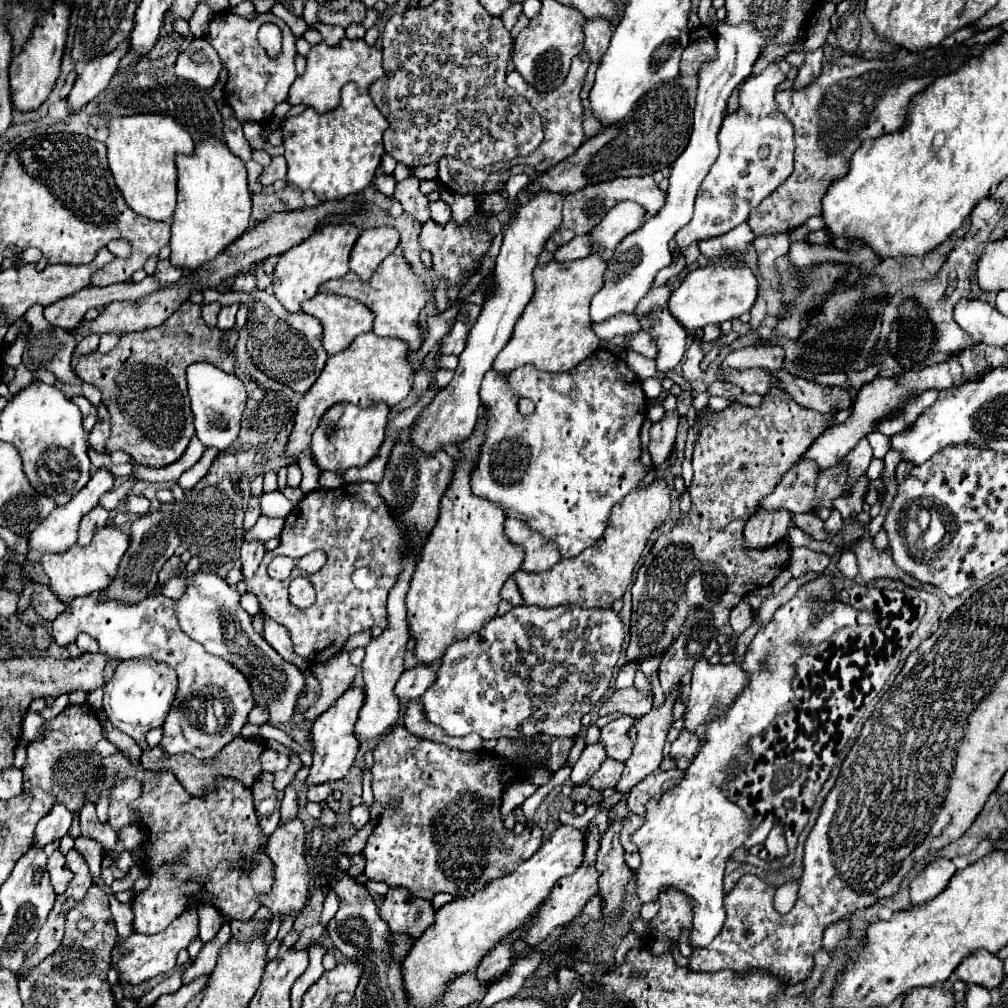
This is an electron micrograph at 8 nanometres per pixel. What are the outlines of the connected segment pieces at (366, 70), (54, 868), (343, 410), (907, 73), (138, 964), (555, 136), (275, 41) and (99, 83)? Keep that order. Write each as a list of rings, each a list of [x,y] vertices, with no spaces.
[[[342,39],[336,47],[328,47],[326,43],[312,45],[306,57],[306,71],[296,77],[288,91],[288,103],[290,105],[306,105],[316,109],[318,113],[326,113],[338,107],[340,103],[340,89],[346,83],[356,83],[358,87],[366,89],[370,87],[376,79],[384,75],[382,69],[382,51],[376,47],[370,47],[364,43],[364,39]]]
[[[56,849],[50,857],[48,857],[48,873],[50,873],[50,881],[54,885],[56,893],[66,891],[66,885],[70,883],[68,879],[72,877],[70,869],[66,867],[66,857],[60,853],[60,849]]]
[[[336,403],[336,407],[330,407],[322,415],[320,427],[314,431],[310,443],[316,465],[322,471],[324,469],[346,471],[350,467],[362,467],[368,461],[372,461],[380,445],[384,443],[388,413],[390,407],[384,407],[384,403],[376,403],[376,407],[356,407],[352,403]]]
[[[824,45],[824,67],[822,75],[812,81],[812,85],[798,89],[798,91],[780,91],[776,95],[776,103],[780,113],[792,123],[794,135],[796,135],[796,153],[794,153],[794,173],[784,181],[784,185],[764,199],[748,217],[748,225],[754,235],[776,235],[776,233],[788,233],[800,225],[806,223],[806,219],[814,215],[822,215],[822,197],[826,195],[832,181],[842,179],[850,169],[850,157],[852,153],[862,145],[864,139],[880,137],[892,131],[898,131],[908,115],[908,103],[912,97],[920,91],[924,91],[934,79],[948,75],[956,71],[970,55],[982,53],[986,45],[952,45],[952,47],[934,47],[922,53],[904,53],[894,59],[860,59],[854,55],[844,55],[836,63],[828,63],[832,55],[832,45]]]
[[[186,911],[178,919],[174,919],[162,933],[156,935],[140,935],[132,933],[124,941],[116,939],[116,947],[120,951],[120,961],[114,965],[118,971],[118,981],[122,985],[138,985],[156,975],[170,973],[176,967],[176,955],[180,949],[186,949],[190,939],[198,937],[198,915],[196,911]]]
[[[582,51],[580,55],[576,55],[576,59],[572,59],[572,67],[570,67],[570,73],[566,77],[566,81],[550,91],[550,93],[538,93],[534,91],[518,71],[510,71],[506,75],[506,83],[508,87],[512,87],[518,95],[522,95],[524,99],[528,99],[528,103],[532,107],[538,109],[538,115],[542,117],[542,125],[544,125],[544,141],[542,145],[536,149],[533,153],[524,158],[526,165],[533,166],[536,171],[546,171],[554,165],[558,165],[562,159],[570,157],[576,153],[576,149],[582,145],[582,141],[586,139],[584,137],[584,131],[582,131],[582,113],[584,113],[584,107],[582,107],[582,99],[580,99],[580,89],[584,85],[584,79],[586,79],[586,71],[590,67],[590,59],[588,59],[588,51]]]
[[[272,23],[262,25],[260,31],[258,31],[258,41],[260,41],[260,45],[266,49],[266,53],[270,57],[276,57],[280,53],[280,45],[282,45],[280,37],[282,37],[280,29],[276,25],[272,25]]]
[[[124,41],[120,47],[116,47],[116,51],[110,51],[108,55],[96,57],[92,61],[86,63],[86,67],[82,69],[82,73],[76,77],[76,83],[68,95],[68,103],[70,103],[70,111],[76,111],[80,107],[84,107],[88,101],[92,101],[100,91],[106,89],[108,81],[112,79],[114,71],[118,69],[120,59],[130,51],[128,41]]]

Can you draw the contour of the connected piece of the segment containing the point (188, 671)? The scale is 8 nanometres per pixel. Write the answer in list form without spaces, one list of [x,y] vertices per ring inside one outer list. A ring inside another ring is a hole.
[[[92,595],[76,597],[68,611],[64,611],[52,623],[52,637],[64,647],[84,631],[98,641],[100,653],[110,659],[123,661],[130,657],[152,657],[156,661],[168,663],[178,673],[178,693],[176,703],[172,703],[172,711],[164,721],[164,737],[160,747],[170,755],[186,751],[196,759],[210,759],[240,735],[240,729],[248,723],[248,713],[254,707],[254,697],[248,677],[244,677],[228,661],[208,655],[200,643],[194,643],[180,631],[174,615],[174,603],[176,601],[166,597],[146,597],[138,605],[124,605],[118,601],[96,603]],[[208,701],[212,703],[214,715],[218,719],[216,731],[208,731],[206,727]]]

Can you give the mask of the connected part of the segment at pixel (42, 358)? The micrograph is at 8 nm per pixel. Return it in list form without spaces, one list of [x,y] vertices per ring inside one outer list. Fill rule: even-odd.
[[[32,307],[32,311],[28,311],[24,315],[24,319],[28,319],[28,323],[32,325],[32,331],[28,335],[26,341],[26,349],[22,355],[22,363],[30,369],[30,371],[38,371],[38,369],[48,369],[52,371],[60,383],[68,383],[68,385],[82,385],[82,379],[74,373],[74,369],[70,367],[70,359],[72,359],[72,351],[76,347],[76,339],[68,329],[62,327],[54,327],[50,325],[44,317],[42,317],[42,307]]]

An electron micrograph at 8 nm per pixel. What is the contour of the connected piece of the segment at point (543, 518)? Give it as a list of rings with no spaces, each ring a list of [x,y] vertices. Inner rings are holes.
[[[598,349],[584,363],[580,363],[578,367],[574,367],[570,371],[564,371],[564,373],[544,373],[544,371],[538,371],[530,363],[514,369],[508,375],[500,375],[494,369],[490,369],[484,375],[480,397],[482,397],[482,405],[488,409],[488,423],[486,423],[486,441],[482,445],[482,455],[480,455],[480,459],[476,463],[476,469],[472,473],[472,493],[482,497],[482,499],[500,503],[508,517],[516,517],[520,521],[526,521],[534,531],[544,533],[544,537],[548,537],[550,541],[554,541],[558,545],[562,557],[566,557],[566,559],[580,555],[586,547],[592,547],[602,537],[604,529],[608,527],[610,509],[614,507],[614,503],[618,503],[620,499],[624,499],[624,495],[628,495],[632,489],[636,489],[638,483],[646,475],[646,469],[640,463],[640,451],[642,451],[640,449],[640,427],[642,427],[642,423],[646,419],[646,395],[642,391],[642,385],[640,385],[640,379],[636,377],[636,373],[632,373],[628,369],[626,361],[622,361],[614,353],[610,353],[606,349]],[[520,397],[532,399],[532,403],[536,405],[532,415],[524,417],[524,415],[518,413],[518,399]]]

